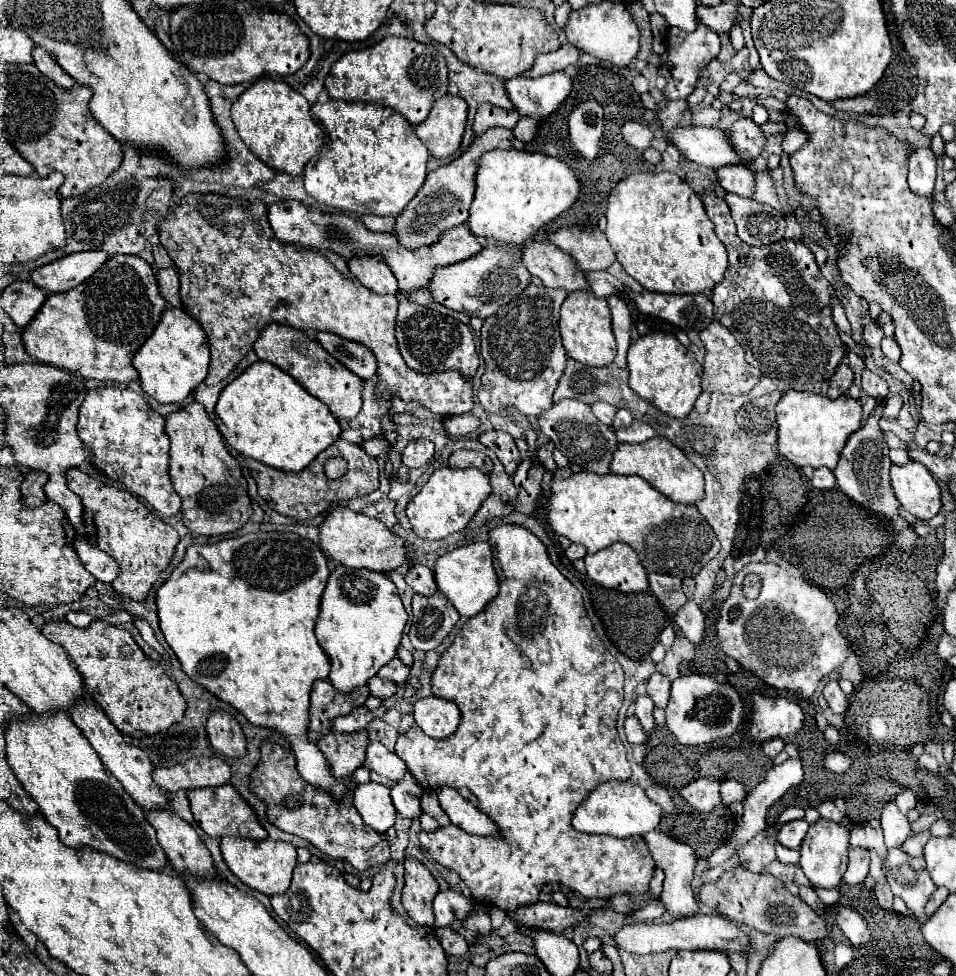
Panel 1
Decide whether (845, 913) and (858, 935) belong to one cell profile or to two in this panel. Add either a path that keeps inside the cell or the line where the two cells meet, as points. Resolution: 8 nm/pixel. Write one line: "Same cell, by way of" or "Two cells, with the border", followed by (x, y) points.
Same cell, by way of (853, 924)

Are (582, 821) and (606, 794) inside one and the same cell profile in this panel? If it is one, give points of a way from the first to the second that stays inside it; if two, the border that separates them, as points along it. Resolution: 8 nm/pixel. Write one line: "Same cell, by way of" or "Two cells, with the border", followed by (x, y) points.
Same cell, by way of (609, 819)

